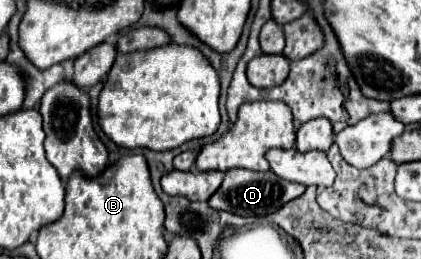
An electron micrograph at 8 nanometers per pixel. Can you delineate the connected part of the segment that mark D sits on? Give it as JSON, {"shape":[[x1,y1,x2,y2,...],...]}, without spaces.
{"shape":[[232,168,224,172,224,182,222,186,210,196,208,204,214,210,226,210,238,216,264,216,272,214,278,208,282,208,286,202,302,196,306,186,296,184,296,182,284,182,284,178,276,176,272,170,268,172,254,172,254,170,244,170,244,168]]}

